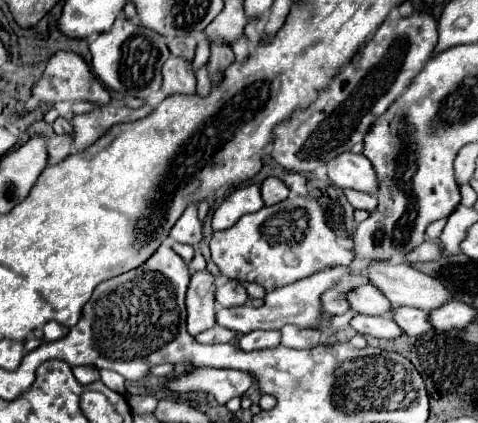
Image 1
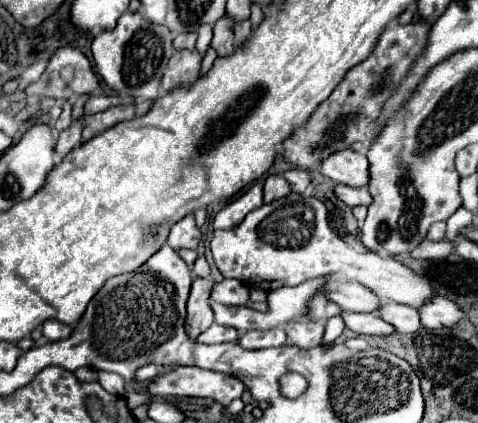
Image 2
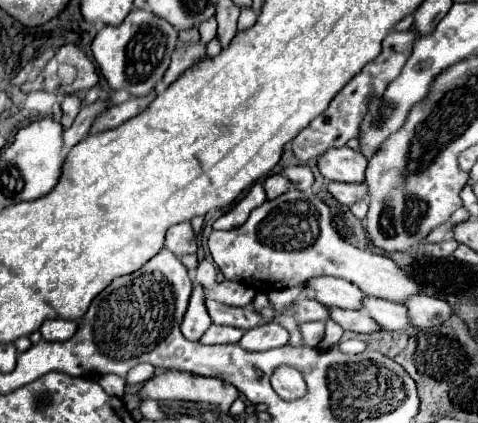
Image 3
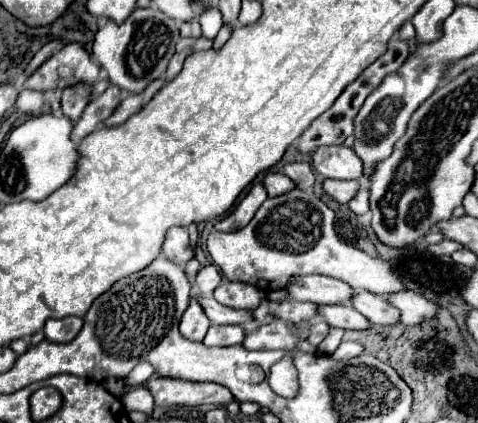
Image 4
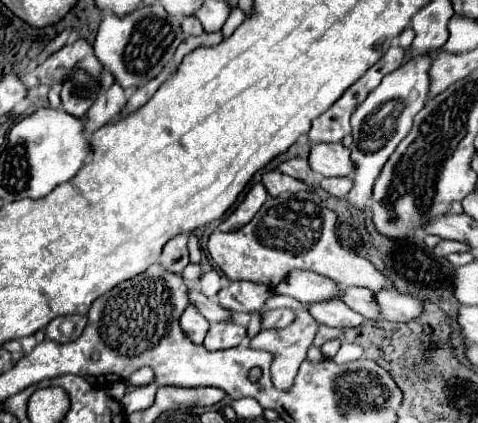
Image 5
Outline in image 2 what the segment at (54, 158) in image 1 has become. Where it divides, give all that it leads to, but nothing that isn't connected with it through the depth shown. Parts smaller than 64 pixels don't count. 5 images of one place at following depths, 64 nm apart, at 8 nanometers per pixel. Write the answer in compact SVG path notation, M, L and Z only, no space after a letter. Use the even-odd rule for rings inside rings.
M82 114L78 120L74 120L68 130L64 130L64 132L58 134L58 142L56 142L56 154L58 156L66 156L76 144L80 144L80 140L82 140L82 128L84 128L84 124L82 124L84 116L86 114Z

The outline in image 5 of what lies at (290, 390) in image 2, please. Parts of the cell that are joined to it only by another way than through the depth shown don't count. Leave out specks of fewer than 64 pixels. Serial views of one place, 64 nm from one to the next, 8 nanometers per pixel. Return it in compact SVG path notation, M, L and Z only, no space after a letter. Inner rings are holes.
M274 294L266 300L266 308L274 310L274 308L290 308L294 314L296 314L296 320L284 328L284 330L260 330L252 340L250 340L250 348L254 350L266 350L270 354L274 354L274 362L272 362L272 382L276 388L284 390L284 388L290 388L292 382L294 382L294 376L300 368L300 364L306 360L308 356L308 348L312 346L314 338L316 338L316 332L318 332L318 322L308 314L308 310L304 308L304 304L300 304L298 300L292 300L288 296L280 296L280 294Z

